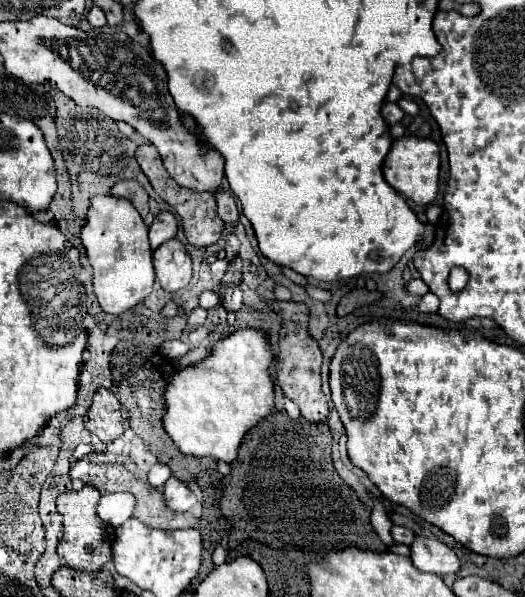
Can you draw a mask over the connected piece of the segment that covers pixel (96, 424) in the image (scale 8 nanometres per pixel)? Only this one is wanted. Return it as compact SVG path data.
M100 388L94 394L92 406L84 416L84 424L102 442L112 442L120 438L124 432L124 418L118 398L110 390Z

